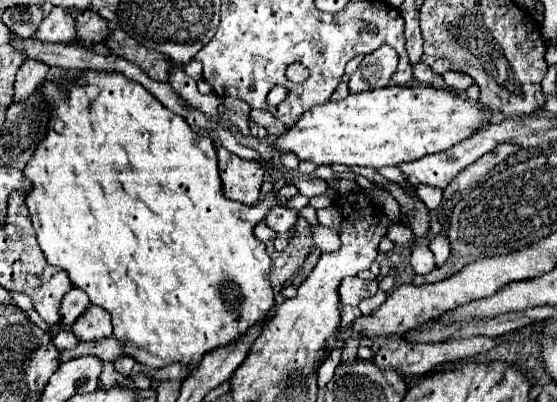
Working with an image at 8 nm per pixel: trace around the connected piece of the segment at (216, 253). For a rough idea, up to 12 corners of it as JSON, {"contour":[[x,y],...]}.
{"contour":[[84,71],[24,175],[46,261],[144,367],[262,325],[268,209]]}

